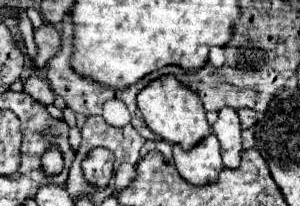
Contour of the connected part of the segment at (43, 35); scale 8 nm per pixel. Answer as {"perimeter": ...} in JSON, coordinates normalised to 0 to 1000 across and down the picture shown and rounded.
{"perimeter":[[[140,117],[127,146],[113,146],[113,184],[127,214],[127,272],[120,272],[120,320],[147,330],[153,301],[187,272],[187,252],[200,243],[200,155],[173,126],[173,117]]]}

